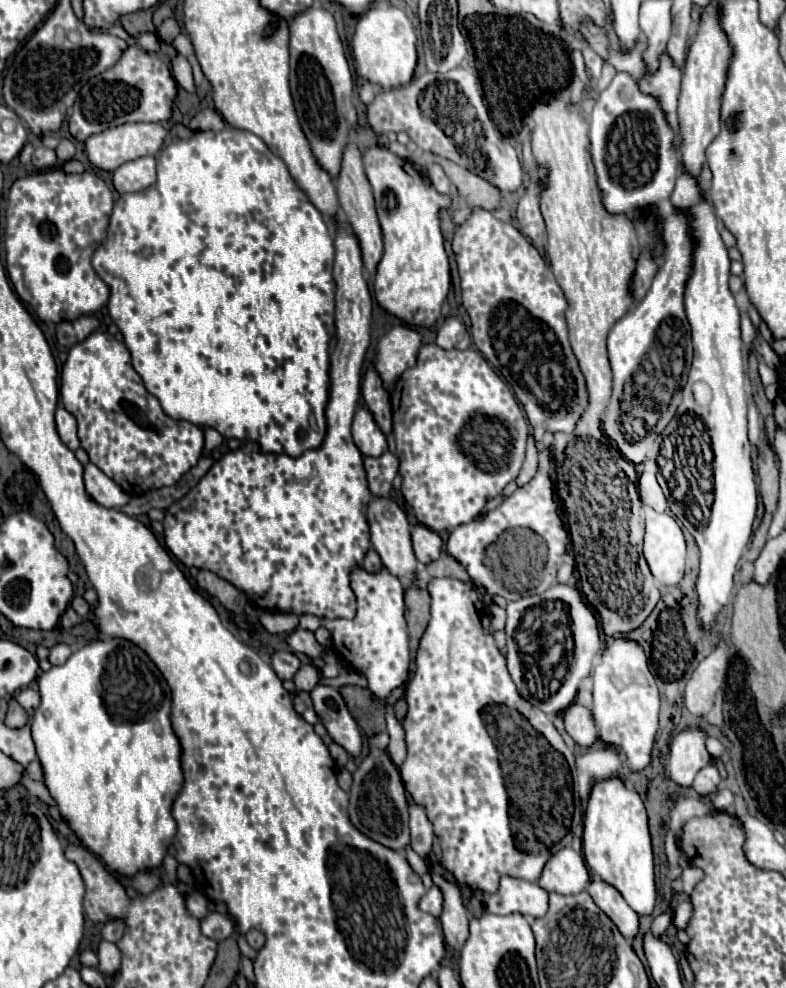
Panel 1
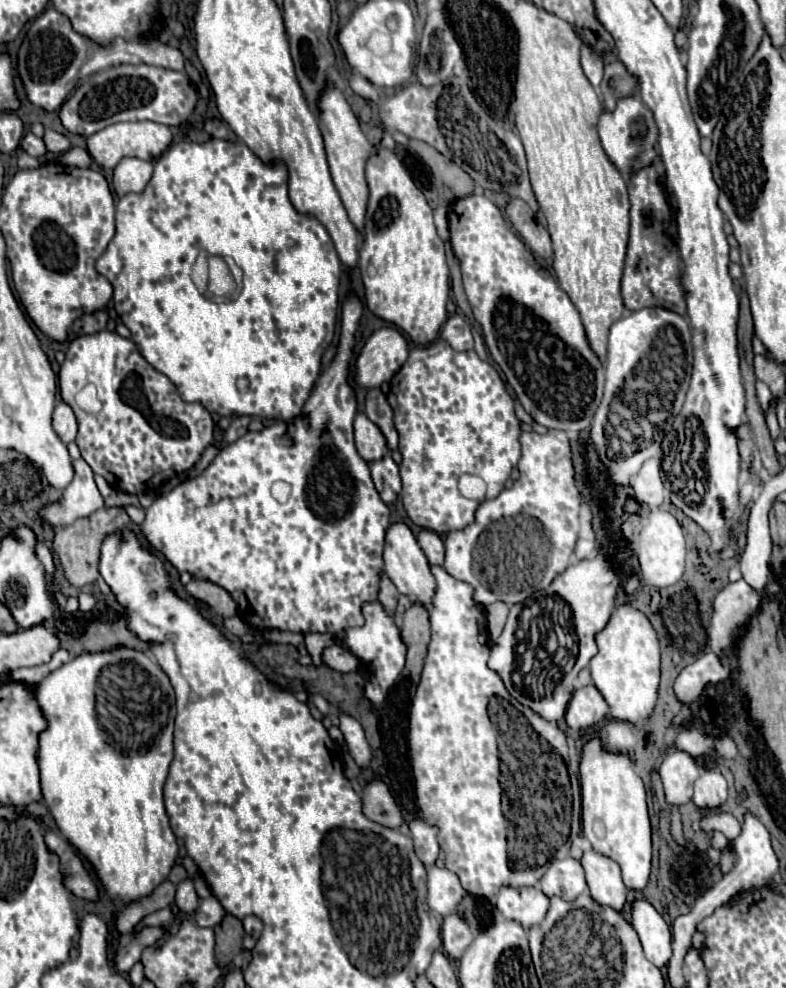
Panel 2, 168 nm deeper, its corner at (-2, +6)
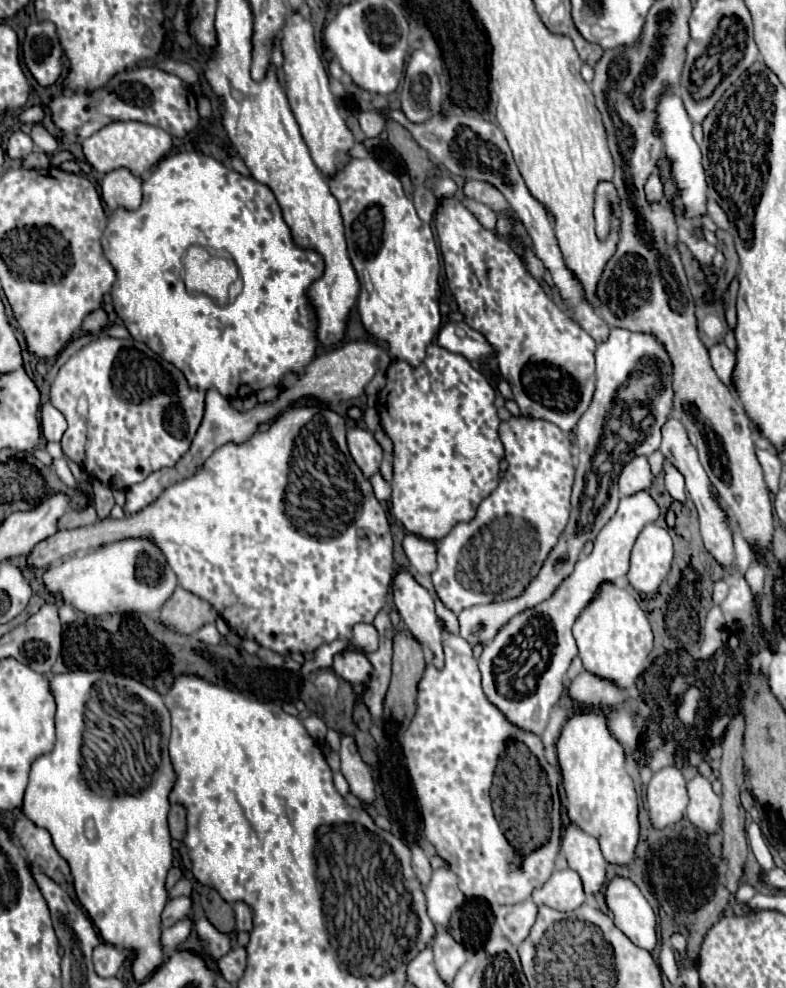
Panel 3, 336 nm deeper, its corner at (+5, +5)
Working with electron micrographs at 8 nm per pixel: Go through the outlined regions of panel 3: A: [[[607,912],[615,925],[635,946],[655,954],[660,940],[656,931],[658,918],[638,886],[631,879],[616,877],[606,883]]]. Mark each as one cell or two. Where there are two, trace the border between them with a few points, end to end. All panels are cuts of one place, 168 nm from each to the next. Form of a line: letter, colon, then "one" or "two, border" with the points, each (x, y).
A: one

